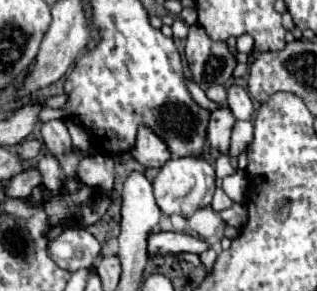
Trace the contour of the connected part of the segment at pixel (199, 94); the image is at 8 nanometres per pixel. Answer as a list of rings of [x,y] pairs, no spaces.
[[[185,79],[185,85],[187,85],[191,97],[195,99],[195,103],[197,103],[199,107],[203,107],[203,109],[215,109],[215,107],[217,107],[217,103],[215,103],[215,101],[209,101],[209,99],[205,97],[205,91],[203,91],[201,87],[197,87],[193,81]]]

